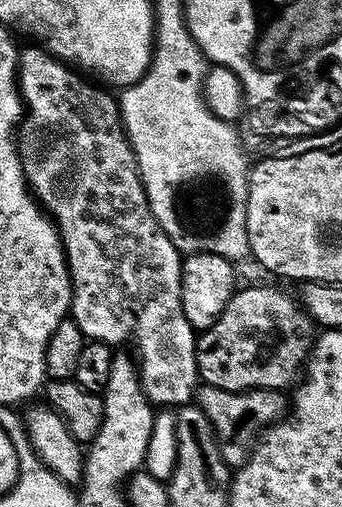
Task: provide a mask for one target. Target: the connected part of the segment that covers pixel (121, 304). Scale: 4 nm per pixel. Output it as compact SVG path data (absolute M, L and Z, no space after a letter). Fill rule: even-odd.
M42 47L39 48L31 48L28 52L24 51L22 53L19 66L17 69L17 83L19 85L19 90L22 96L22 99L25 101L25 119L18 125L17 128L17 153L21 161L21 165L23 167L23 175L25 177L26 183L29 185L30 191L33 193L34 199L38 201L40 205L49 213L50 219L53 221L56 228L59 229L59 237L63 240L63 250L67 254L67 268L71 272L71 310L69 313L70 319L75 321L77 327L79 327L80 331L83 333L84 337L88 341L99 340L102 344L110 344L112 346L118 346L118 344L123 344L127 339L131 339L133 343L135 343L135 352L134 355L137 357L137 367L139 369L139 375L145 385L145 391L147 394L148 400L151 401L152 405L159 406L159 404L175 404L174 406L182 406L185 404L192 403L193 397L197 392L197 385L200 383L199 379L199 367L197 366L197 358L195 357L195 341L197 339L196 329L191 327L191 323L189 322L189 318L185 318L185 310L183 309L183 299L181 298L181 282L183 281L183 262L181 259L180 249L175 247L173 241L167 236L165 230L159 224L157 218L151 212L150 202L147 200L147 192L143 187L142 178L139 176L139 168L138 163L135 161L135 155L131 150L131 145L129 143L128 137L125 135L124 129L122 127L118 128L106 128L103 124L111 124L115 120L115 114L117 118L117 108L110 104L109 101L106 100L105 97L102 96L99 92L87 92L87 88L82 84L81 81L78 80L77 77L74 76L73 73L70 72L72 69L68 67L64 61L54 57L50 52L44 50ZM79 100L83 103L83 108L87 111L87 116L91 120L100 120L103 124L95 124L91 125L89 121L86 120L85 117L79 113Z

